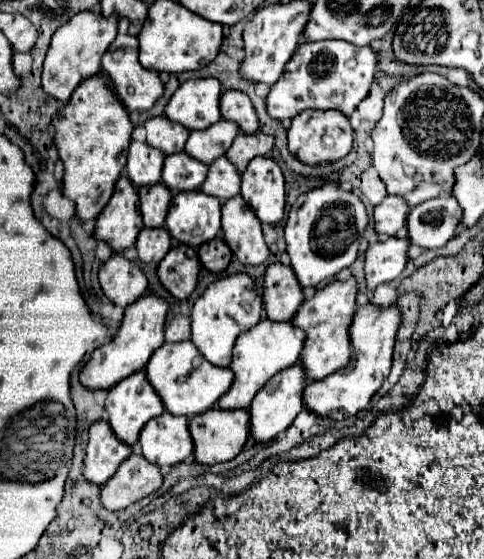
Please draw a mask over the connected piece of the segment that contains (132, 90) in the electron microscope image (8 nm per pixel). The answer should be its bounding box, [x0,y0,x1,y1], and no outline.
[101,18,163,112]

